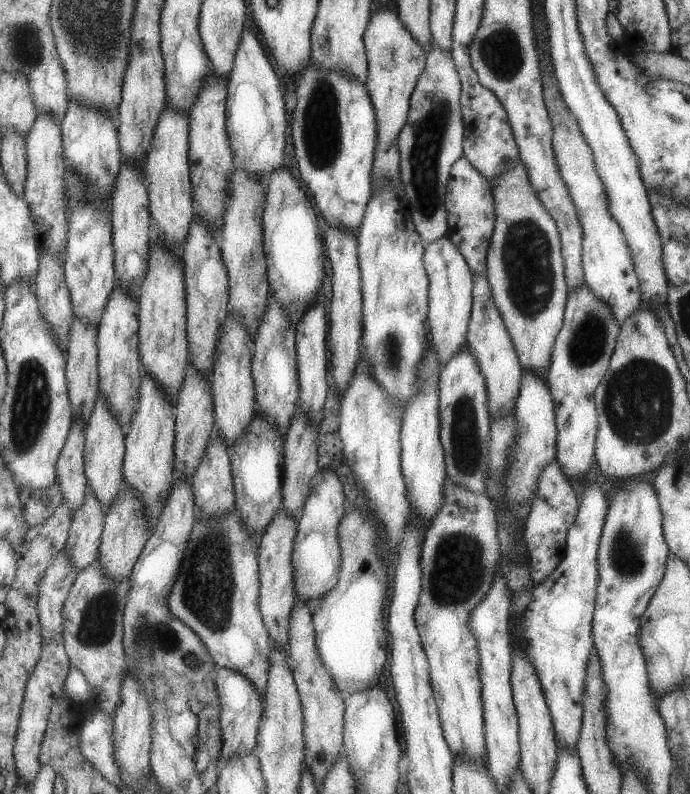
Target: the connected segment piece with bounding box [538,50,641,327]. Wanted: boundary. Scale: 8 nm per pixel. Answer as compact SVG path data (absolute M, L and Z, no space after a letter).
M543 50L539 52L538 58L543 102L546 112L551 122L551 150L555 156L555 164L559 170L559 176L563 184L567 186L569 198L575 206L579 224L583 232L581 241L581 262L584 283L591 288L591 294L595 298L601 298L605 304L611 306L611 314L620 327L635 310L641 307L639 300L639 280L635 276L631 256L623 238L623 232L619 230L619 224L611 218L609 206L607 206L607 196L603 192L603 184L595 172L591 150L583 138L583 134L577 128L575 116L571 110L565 106L561 98L561 92L553 74L551 59Z

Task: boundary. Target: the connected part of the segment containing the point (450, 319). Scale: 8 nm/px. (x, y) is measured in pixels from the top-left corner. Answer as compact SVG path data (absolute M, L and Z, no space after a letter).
M443 235L424 245L422 263L428 278L428 311L426 326L431 336L431 346L445 366L447 360L466 344L466 330L471 310L472 272L450 238Z

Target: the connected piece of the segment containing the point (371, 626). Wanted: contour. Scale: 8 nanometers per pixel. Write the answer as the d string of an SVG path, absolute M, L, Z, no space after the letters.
M345 508L343 518L337 524L341 562L335 586L323 594L323 598L311 609L314 641L320 661L333 678L343 700L347 700L353 692L375 686L387 660L388 635L385 636L383 626L383 608L389 580L377 552L379 535L375 521L357 508Z

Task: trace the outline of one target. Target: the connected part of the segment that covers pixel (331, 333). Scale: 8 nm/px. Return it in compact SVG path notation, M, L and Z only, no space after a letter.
M329 228L325 234L325 250L331 262L331 300L329 300L329 320L327 324L327 338L329 338L329 364L331 376L337 382L341 394L351 382L355 374L355 366L361 354L360 338L361 326L361 290L359 290L359 267L357 262L357 243L355 231L342 231Z

